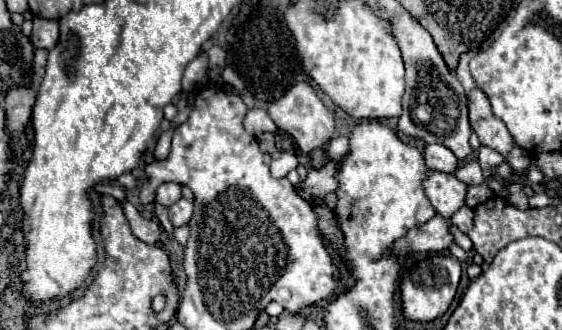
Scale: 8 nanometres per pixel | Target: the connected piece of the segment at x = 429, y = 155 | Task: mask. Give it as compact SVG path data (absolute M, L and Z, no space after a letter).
M427 145L425 163L431 171L441 173L453 173L457 169L457 157L445 145Z

